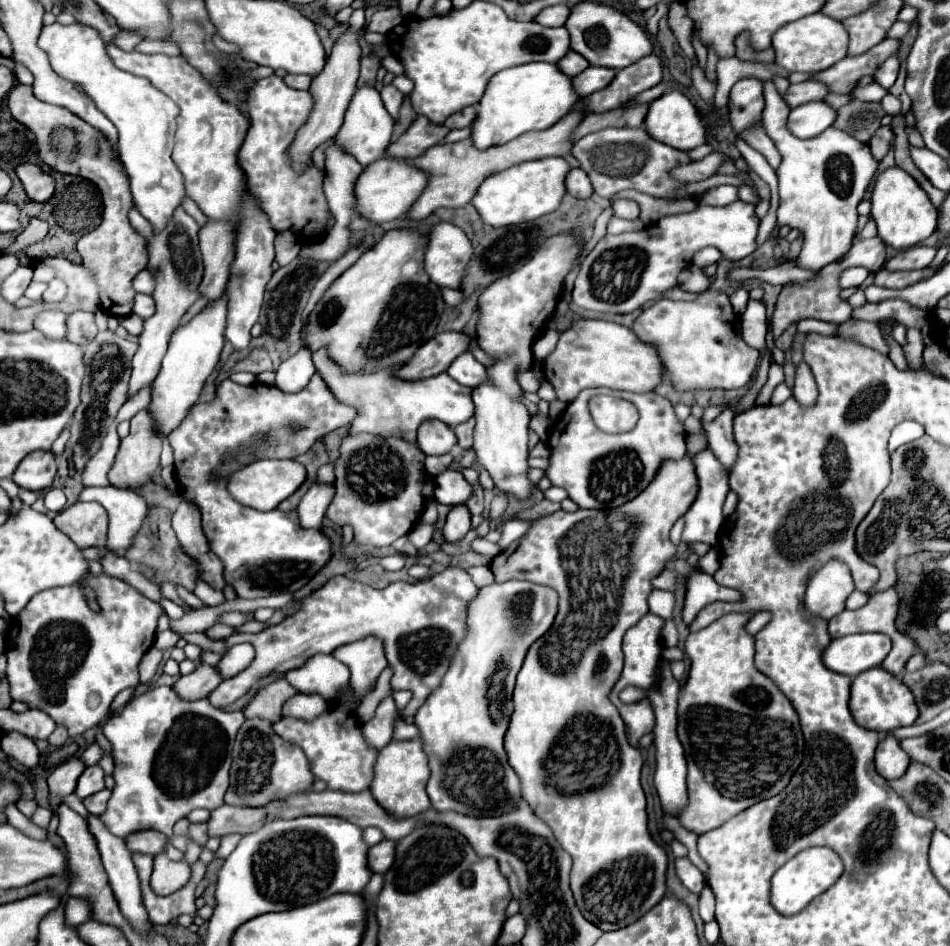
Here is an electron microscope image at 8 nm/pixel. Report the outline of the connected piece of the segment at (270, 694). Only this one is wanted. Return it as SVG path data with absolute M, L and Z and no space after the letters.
M280 677L280 679L274 679L272 683L264 685L258 689L256 697L250 701L250 705L244 709L244 715L246 717L262 717L262 719L268 719L272 723L276 723L280 719L280 709L282 705L298 695L300 691L290 687L290 683Z

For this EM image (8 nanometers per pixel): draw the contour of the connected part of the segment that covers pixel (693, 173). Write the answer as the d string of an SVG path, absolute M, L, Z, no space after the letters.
M710 153L706 155L704 159L700 161L692 161L692 163L686 163L686 165L678 165L674 169L670 169L670 177L674 177L676 181L704 181L712 175L718 173L718 165L722 163L724 155L722 153Z

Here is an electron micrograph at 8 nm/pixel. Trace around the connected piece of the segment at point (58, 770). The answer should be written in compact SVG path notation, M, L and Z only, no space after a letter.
M72 757L58 767L54 767L52 775L48 777L48 787L50 787L50 805L54 815L58 815L58 807L62 805L62 799L76 789L76 781L84 771L84 763L78 757Z

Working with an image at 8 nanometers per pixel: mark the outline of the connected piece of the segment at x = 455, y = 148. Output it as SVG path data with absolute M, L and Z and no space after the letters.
M570 113L570 115L566 115L566 119L560 119L554 127L550 127L546 131L532 131L532 133L520 135L518 139L514 139L514 141L510 141L506 145L490 147L490 149L484 149L484 151L478 151L470 143L470 139L430 147L430 151L426 151L424 155L420 155L418 159L414 159L410 163L410 165L418 167L420 171L424 171L428 175L428 185L426 185L422 195L414 201L414 205L410 207L410 211L402 219L406 219L406 221L422 221L422 219L432 215L440 207L448 207L448 209L464 207L466 203L470 203L470 199L474 197L478 185L486 177L490 177L494 173L500 173L500 171L504 171L504 169L508 169L512 165L524 163L524 161L534 161L534 159L544 159L544 157L568 153L570 147L572 147L568 137L574 131L574 127L582 121L582 117L584 115L580 115L580 113Z

